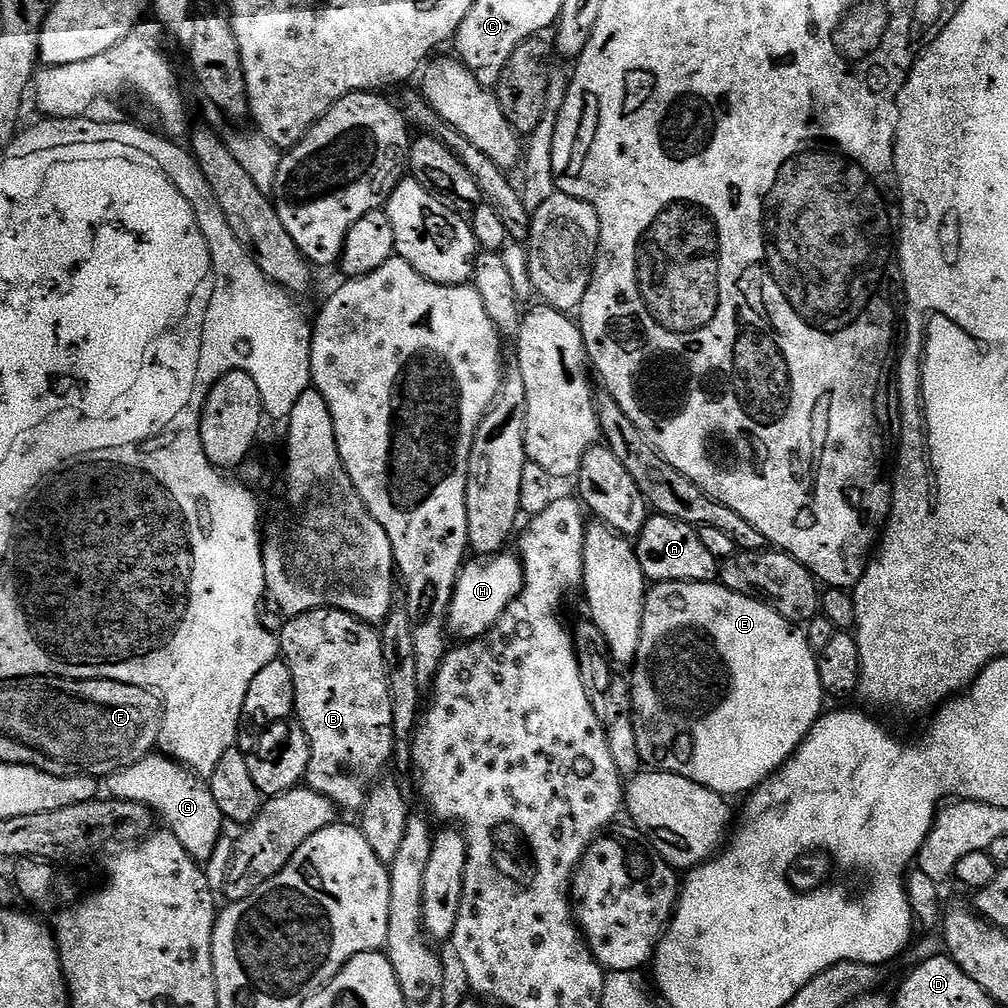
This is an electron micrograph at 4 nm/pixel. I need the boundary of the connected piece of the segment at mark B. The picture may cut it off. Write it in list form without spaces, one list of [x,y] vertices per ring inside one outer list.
[[[315,608],[309,612],[303,612],[297,616],[285,619],[283,621],[284,629],[279,629],[278,639],[282,649],[282,656],[288,659],[288,664],[292,667],[292,677],[290,683],[293,690],[296,691],[294,716],[299,720],[301,716],[304,719],[298,723],[302,725],[308,724],[304,729],[303,735],[306,736],[312,732],[312,737],[308,740],[316,740],[316,752],[393,752],[393,745],[397,739],[395,732],[392,729],[392,712],[391,712],[391,698],[389,696],[390,685],[390,667],[384,661],[384,650],[386,644],[382,639],[381,633],[377,631],[373,625],[365,624],[362,620],[357,620],[356,617],[346,614],[338,608]]]

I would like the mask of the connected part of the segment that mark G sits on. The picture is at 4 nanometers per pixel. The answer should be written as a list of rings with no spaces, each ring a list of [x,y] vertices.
[[[149,753],[149,756],[140,759],[137,763],[112,773],[104,782],[109,790],[107,793],[113,799],[140,803],[147,806],[159,817],[161,815],[167,823],[165,825],[182,842],[193,859],[204,864],[206,860],[211,858],[218,846],[222,826],[226,824],[226,817],[221,812],[221,808],[219,808],[216,799],[211,793],[209,785],[197,773],[188,768],[187,765],[183,765],[167,755],[164,755],[164,757],[158,753]]]

